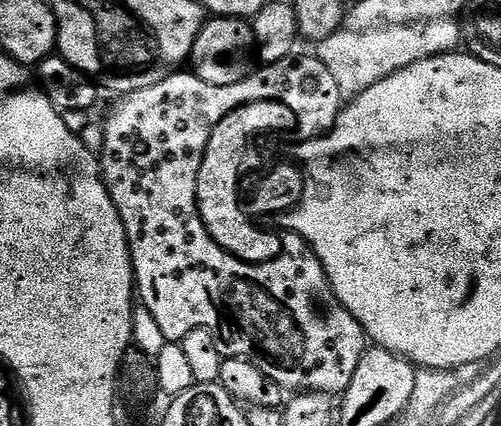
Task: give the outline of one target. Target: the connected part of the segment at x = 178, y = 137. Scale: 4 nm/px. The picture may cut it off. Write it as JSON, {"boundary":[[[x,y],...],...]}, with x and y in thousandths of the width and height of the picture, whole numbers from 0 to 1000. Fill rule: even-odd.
{"boundary":[[[581,127],[549,150],[509,157],[479,192],[463,192],[463,202],[423,202],[423,192],[407,192],[407,183],[389,178],[385,167],[349,164],[287,211],[238,223],[220,265],[208,275],[208,352],[200,364],[204,423],[251,533],[273,702],[281,721],[311,746],[333,803],[359,803],[383,775],[405,770],[431,793],[431,812],[445,840],[503,847],[567,915],[589,911],[585,918],[595,925],[683,925],[703,897],[703,878],[711,878],[711,859],[719,859],[719,840],[735,815],[735,791],[719,756],[711,756],[699,732],[687,737],[687,730],[655,751],[631,742],[639,723],[675,704],[655,683],[643,700],[623,700],[639,648],[635,657],[615,648],[615,667],[607,662],[607,671],[575,676],[571,690],[571,592],[565,582],[543,615],[489,620],[447,589],[423,549],[415,549],[395,491],[395,420],[407,352],[431,296],[439,296],[455,268],[487,251],[495,235],[543,230],[571,211],[575,258],[591,268],[597,331],[645,319],[683,265],[687,237],[679,202],[671,202],[671,183],[663,183],[655,155],[647,155],[633,129],[595,129]]]}

